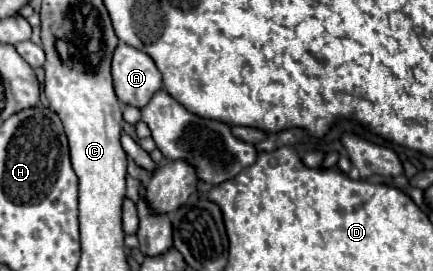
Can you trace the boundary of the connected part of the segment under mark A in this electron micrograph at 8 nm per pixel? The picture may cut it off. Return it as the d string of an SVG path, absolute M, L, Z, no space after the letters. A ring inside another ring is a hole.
M124 42L114 50L112 78L122 104L132 104L136 108L144 108L162 88L162 76L152 58Z

